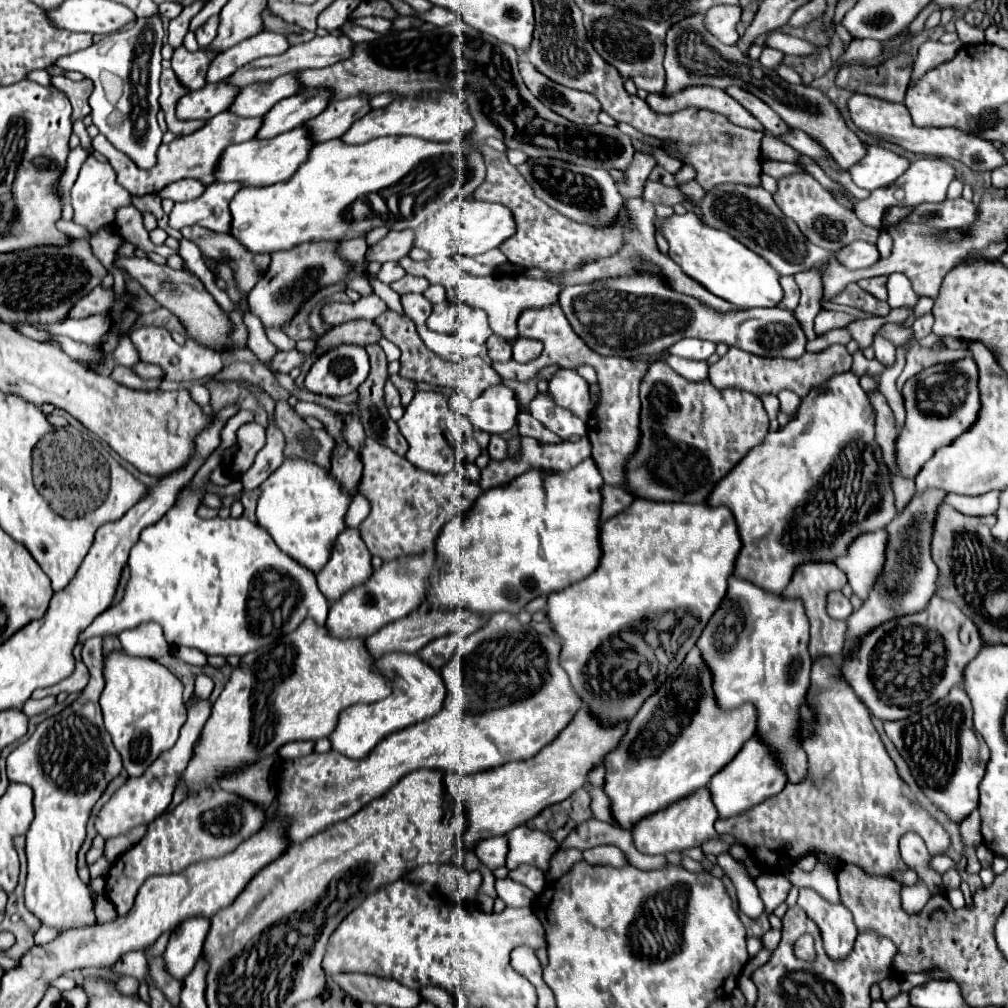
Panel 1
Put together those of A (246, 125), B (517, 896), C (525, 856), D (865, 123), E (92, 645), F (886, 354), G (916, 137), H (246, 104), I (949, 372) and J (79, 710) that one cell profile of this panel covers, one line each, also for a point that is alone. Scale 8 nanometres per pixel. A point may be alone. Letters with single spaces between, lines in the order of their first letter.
A
B
C
D G
E J
F
H
I

